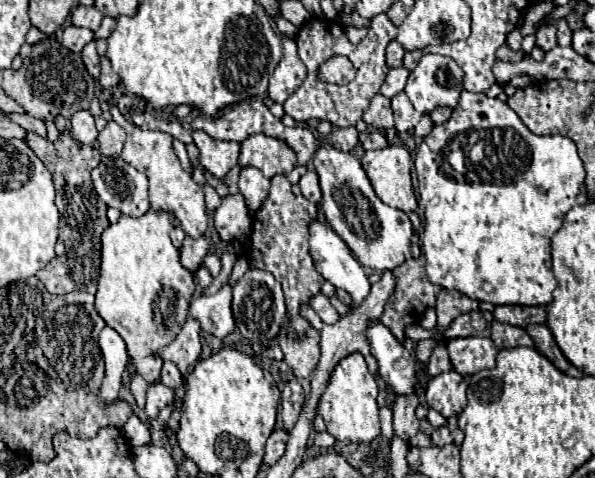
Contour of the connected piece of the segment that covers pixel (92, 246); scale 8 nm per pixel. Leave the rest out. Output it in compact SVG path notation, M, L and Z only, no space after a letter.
M33 132L25 136L27 146L39 156L39 160L47 166L53 176L57 198L55 204L61 214L59 222L59 240L65 244L65 258L55 258L45 270L37 274L37 278L45 284L51 294L67 294L75 290L83 290L89 294L97 292L99 280L99 256L101 256L101 242L99 236L109 226L107 220L107 206L99 202L99 196L91 182L91 170L101 162L101 152L93 146L85 146L79 142L65 144L61 140L49 142Z

